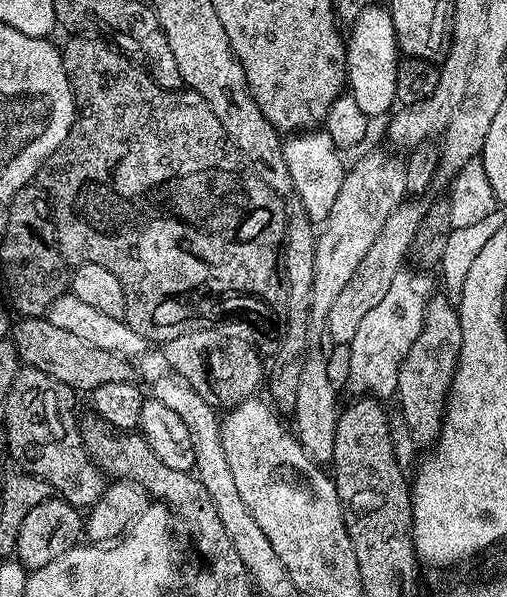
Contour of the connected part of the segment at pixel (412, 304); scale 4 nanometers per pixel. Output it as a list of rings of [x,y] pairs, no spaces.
[[[405,267],[397,272],[391,281],[391,286],[383,295],[383,299],[371,307],[367,314],[363,315],[362,322],[359,323],[358,330],[355,331],[354,339],[349,343],[351,351],[350,374],[348,376],[348,390],[355,395],[376,395],[380,398],[392,398],[396,394],[398,385],[399,367],[402,366],[403,359],[406,358],[407,351],[419,339],[419,331],[423,331],[423,319],[425,318],[425,308],[427,303],[435,295],[433,281],[429,278],[428,272],[417,267]]]

